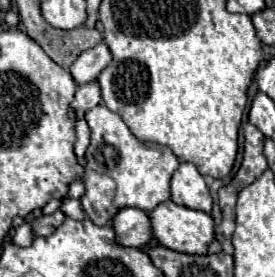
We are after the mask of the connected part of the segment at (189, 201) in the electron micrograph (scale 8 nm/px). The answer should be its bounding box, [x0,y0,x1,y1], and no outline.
[170,163,212,213]

